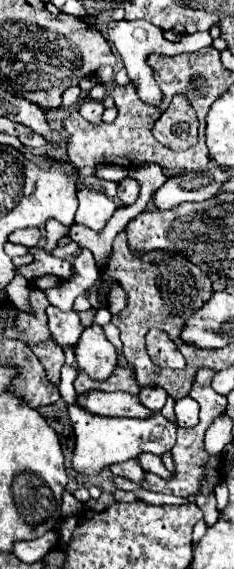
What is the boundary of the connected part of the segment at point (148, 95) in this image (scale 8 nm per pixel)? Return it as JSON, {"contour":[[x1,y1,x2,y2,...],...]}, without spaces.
{"contour":[[120,20,120,22,110,22,108,24,108,38,112,40,112,44,116,46,118,54,122,56,124,60,124,66,128,70,128,76,132,82,136,82,138,86,138,96,142,102,150,104,150,106,158,106,160,104,160,98,162,98,162,92,158,88,158,84,154,84,154,76,150,72,150,66,146,64,146,56,158,52,158,54,184,54,184,52,196,52,204,46,210,46,212,44,212,36,210,32,194,32,194,34,188,34,188,36,182,36,182,40,178,44,174,42,168,42,164,36,162,36,162,30,160,28,154,28,152,24,146,24,144,20]]}

